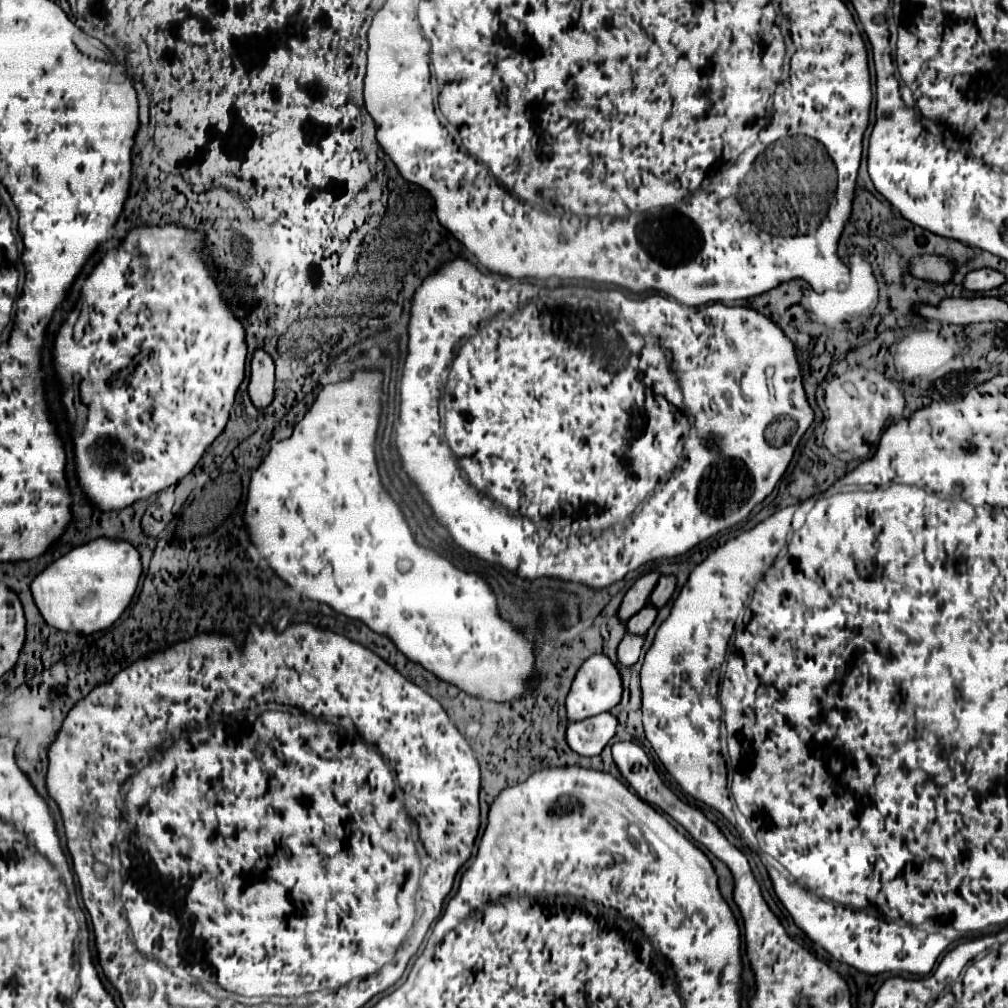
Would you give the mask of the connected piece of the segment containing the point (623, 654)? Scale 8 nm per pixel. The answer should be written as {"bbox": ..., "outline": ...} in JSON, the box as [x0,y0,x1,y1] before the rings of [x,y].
{"bbox":[617,633,645,665],"outline":[[[625,633],[625,637],[619,643],[619,649],[617,649],[619,663],[621,665],[633,665],[639,659],[639,653],[641,653],[643,643],[645,643],[645,637],[643,635]]]}

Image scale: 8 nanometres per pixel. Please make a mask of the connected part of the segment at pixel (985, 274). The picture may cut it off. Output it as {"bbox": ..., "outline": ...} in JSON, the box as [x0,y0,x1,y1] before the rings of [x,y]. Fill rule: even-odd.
{"bbox":[963,267,1005,291],"outline":[[[987,267],[967,273],[967,277],[965,277],[965,281],[963,281],[965,289],[969,289],[969,291],[995,289],[995,287],[999,287],[999,285],[1003,285],[1003,283],[1005,283],[1005,275],[999,273],[999,271],[995,271],[995,269],[987,269]]]}

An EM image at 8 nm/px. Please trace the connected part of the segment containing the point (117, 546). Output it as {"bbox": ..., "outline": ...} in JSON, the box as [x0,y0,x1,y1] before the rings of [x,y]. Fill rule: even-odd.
{"bbox":[31,537,143,635],"outline":[[[99,537],[75,547],[31,583],[33,599],[47,625],[59,631],[91,635],[111,627],[131,605],[139,577],[143,573],[141,555],[129,541]]]}

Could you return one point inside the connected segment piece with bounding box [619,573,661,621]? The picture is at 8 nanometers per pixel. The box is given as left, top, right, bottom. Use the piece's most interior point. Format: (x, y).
(636, 598)

